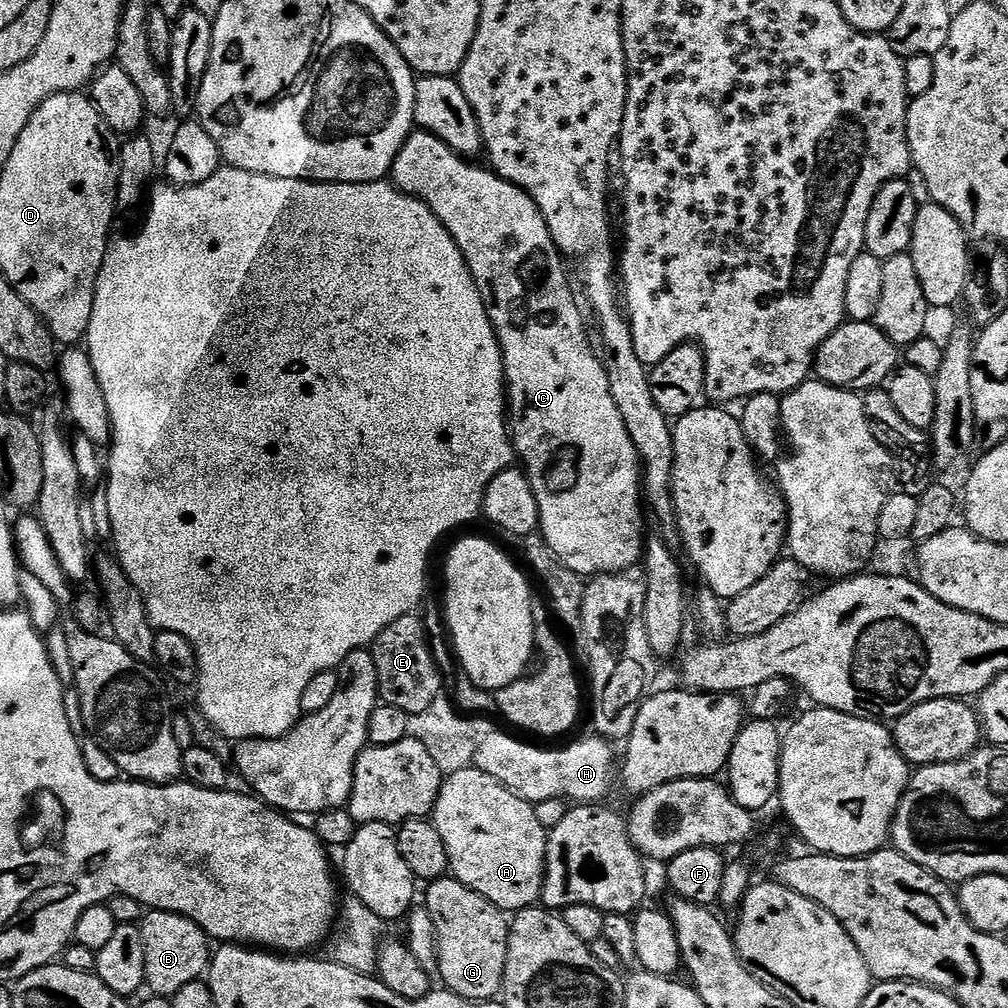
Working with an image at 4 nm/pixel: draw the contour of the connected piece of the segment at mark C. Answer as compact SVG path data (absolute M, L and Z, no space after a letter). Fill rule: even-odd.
M416 130L416 131L413 131L413 133L412 133L412 135L411 135L411 136L409 136L409 138L408 138L408 140L407 140L407 141L406 141L406 143L404 143L404 145L403 145L403 146L402 146L402 150L401 150L401 151L400 151L400 153L399 153L399 154L398 154L398 155L397 155L397 156L396 156L396 161L394 161L394 163L393 163L393 164L392 164L392 171L391 171L391 173L390 173L390 176L391 176L391 179L392 179L392 180L393 180L393 181L394 181L394 184L395 184L395 187L397 187L397 188L399 188L399 189L400 189L400 191L402 191L402 192L404 192L404 193L405 193L405 194L406 194L406 195L407 195L407 196L415 196L415 197L416 197L416 199L418 199L418 200L420 200L420 201L422 201L422 203L423 203L423 204L426 204L426 205L427 205L427 206L428 206L428 209L430 209L430 210L431 210L431 211L432 211L432 213L434 213L434 214L435 214L435 215L436 215L436 217L438 217L438 219L439 219L439 220L440 220L440 221L441 221L441 222L442 222L442 226L446 226L446 230L447 230L447 231L448 231L448 233L450 233L450 234L451 234L451 236L452 236L452 237L453 237L453 238L454 238L454 242L455 242L455 243L456 243L456 245L457 245L457 246L458 246L458 250L462 250L462 254L463 254L463 255L464 255L464 257L465 257L465 258L466 258L466 266L467 266L467 267L468 267L468 269L469 269L469 270L470 270L470 274L471 274L471 275L472 275L472 277L473 277L473 278L474 278L474 282L475 282L475 283L476 283L476 285L477 285L477 286L478 286L478 290L479 290L479 291L480 291L480 293L481 293L481 294L482 294L482 302L483 302L483 303L484 303L484 305L485 305L485 306L486 306L486 314L490 314L490 322L491 322L491 323L492 323L492 325L493 325L493 326L494 326L494 330L495 330L495 331L496 331L496 337L497 337L497 338L498 338L498 342L499 342L499 343L500 343L500 349L501 349L501 350L502 350L502 354L503 354L503 355L504 355L504 383L505 383L505 385L506 385L506 415L507 415L507 417L508 417L508 422L509 422L509 425L510 425L510 435L511 435L511 437L512 437L512 447L513 447L513 449L514 449L514 452L515 452L515 455L516 455L516 456L517 456L517 457L518 457L518 460L519 460L519 463L520 463L520 464L521 464L521 465L522 465L522 467L523 467L523 469L524 469L524 471L525 471L525 472L527 472L527 474L528 474L528 481L529 481L529 482L530 482L530 486L531 486L531 487L532 487L532 489L533 489L533 490L534 490L534 498L535 498L535 499L536 499L536 501L537 501L537 502L538 502L538 510L539 510L539 511L540 511L540 527L539 527L539 529L538 529L538 532L539 532L539 535L541 535L541 536L543 536L543 537L544 537L544 540L545 540L545 541L546 541L546 542L547 542L547 544L548 544L548 545L549 545L549 546L550 546L550 550L551 550L551 551L552 551L552 553L554 553L554 555L555 555L555 556L556 556L556 557L557 557L557 558L558 558L558 559L560 559L560 560L561 560L561 562L563 562L563 564L564 564L564 565L565 565L565 566L566 566L566 567L567 567L567 568L568 568L568 569L569 569L569 570L570 570L570 571L571 571L571 572L576 572L576 573L578 573L578 574L579 574L579 575L580 575L580 577L582 577L582 578L591 578L591 577L593 577L593 576L599 576L599 575L601 575L601 574L620 574L620 573L623 573L623 572L624 572L624 571L625 571L625 570L632 570L632 567L634 567L634 566L635 566L635 564L636 564L636 567L637 567L637 565L639 565L639 564L640 564L640 563L641 563L641 560L642 560L642 557L643 557L643 554L644 554L644 545L645 545L645 543L646 543L646 535L645 535L645 536L644 536L644 512L645 512L645 516L646 516L646 508L645 508L645 505L644 505L644 504L643 504L643 503L642 503L642 465L641 465L641 462L640 462L640 455L638 455L638 453L637 453L637 452L636 452L636 451L635 451L635 450L634 450L634 442L630 442L630 434L629 434L629 433L628 433L628 431L627 431L627 430L626 430L626 422L622 422L622 414L618 414L618 406L614 406L614 394L610 394L610 382L609 382L609 381L608 381L608 379L607 379L607 378L606 378L606 370L605 370L605 369L604 369L604 362L603 362L603 359L601 359L601 357L600 357L600 356L599 356L599 355L597 355L597 353L596 353L596 356L595 356L595 354L594 354L594 353L592 353L592 344L591 344L591 342L590 342L590 341L588 341L588 332L587 332L587 330L586 330L586 329L584 329L584 316L583 316L583 314L582 314L582 313L580 313L580 304L581 304L581 301L580 301L580 300L579 300L579 299L578 299L578 296L577 296L577 300L578 300L578 301L576 301L576 296L575 296L575 294L574 294L574 293L572 293L572 288L571 288L571 286L570 286L570 285L568 285L568 272L567 272L567 270L566 270L566 269L564 269L564 263L566 263L566 260L565 260L565 257L564 257L564 256L563 256L563 255L562 255L562 253L561 253L561 251L560 251L560 249L559 249L559 248L557 248L557 246L556 246L556 243L555 243L555 242L554 242L554 238L553 238L553 237L552 237L552 235L551 235L551 234L550 234L550 230L549 230L549 229L548 229L548 227L547 227L547 226L546 226L546 222L545 222L545 221L544 221L544 219L543 219L543 218L542 218L542 214L541 214L541 213L540 213L540 211L539 211L539 210L538 210L538 206L537 206L537 205L536 205L536 203L534 203L534 201L533 201L533 200L532 200L532 199L531 199L531 198L530 198L530 197L529 197L529 196L528 196L528 195L526 195L526 194L525 194L525 192L524 192L524 191L523 191L523 190L521 190L521 188L519 188L519 187L518 187L518 186L514 186L514 185L513 185L513 184L512 184L512 183L511 183L511 182L510 182L510 181L508 181L508 180L503 180L503 178L502 178L502 177L501 177L501 176L497 176L497 175L496 175L496 173L495 173L495 172L493 172L493 171L492 171L492 169L491 169L491 167L488 167L488 166L483 166L483 167L484 167L484 168L479 168L479 166L478 166L478 165L476 165L476 162L473 162L473 161L472 161L472 160L471 160L471 159L468 159L468 158L465 158L465 157L462 157L462 156L459 156L459 154L458 154L458 153L457 153L457 152L452 152L452 151L451 151L451 150L450 150L450 146L446 146L446 142L442 142L442 141L441 141L441 140L439 140L439 139L438 139L438 138L434 138L434 134L430 134L430 133L429 133L429 132L422 132L422 131L419 131L419 130Z

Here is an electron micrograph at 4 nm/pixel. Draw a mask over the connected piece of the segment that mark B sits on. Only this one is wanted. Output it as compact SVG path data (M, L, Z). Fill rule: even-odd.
M149 911L139 925L146 946L144 983L153 997L170 998L190 982L201 979L210 963L210 938L190 918L173 912Z

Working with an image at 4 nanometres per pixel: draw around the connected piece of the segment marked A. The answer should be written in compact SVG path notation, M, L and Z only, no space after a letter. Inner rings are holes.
M475 766L447 773L440 785L440 793L436 806L430 813L430 820L445 842L451 875L467 888L498 906L505 914L515 914L522 908L531 908L541 899L549 833L538 820L535 807L502 786L498 778L490 778L490 774ZM515 812L516 825L508 824L508 816Z

